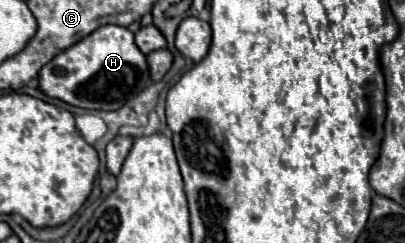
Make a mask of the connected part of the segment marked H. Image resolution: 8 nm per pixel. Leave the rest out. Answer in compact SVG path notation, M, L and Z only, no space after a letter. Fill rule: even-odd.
M103 25L47 63L39 73L39 83L49 97L69 105L93 111L117 111L151 83L151 75L147 57L135 45L135 35L121 25Z

